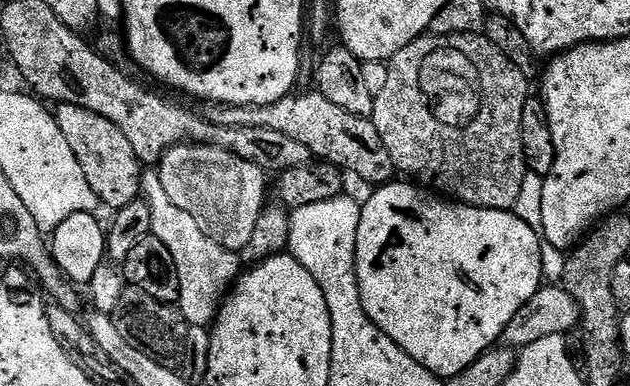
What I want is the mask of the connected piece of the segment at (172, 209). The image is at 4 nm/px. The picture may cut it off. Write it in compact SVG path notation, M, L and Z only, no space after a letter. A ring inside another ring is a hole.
M142 172L141 192L143 200L151 207L152 236L157 237L159 243L163 243L163 247L167 247L167 251L171 251L171 259L175 259L175 271L179 271L179 299L175 302L177 308L181 310L185 322L190 327L195 325L212 326L227 294L232 290L242 272L243 262L240 256L219 247L219 243L215 243L207 235L203 235L199 223L195 223L195 219L191 219L191 215L187 215L187 211L182 211L180 207L175 207L175 203L171 203L171 198L168 197L167 191L163 191L163 183L156 172Z

